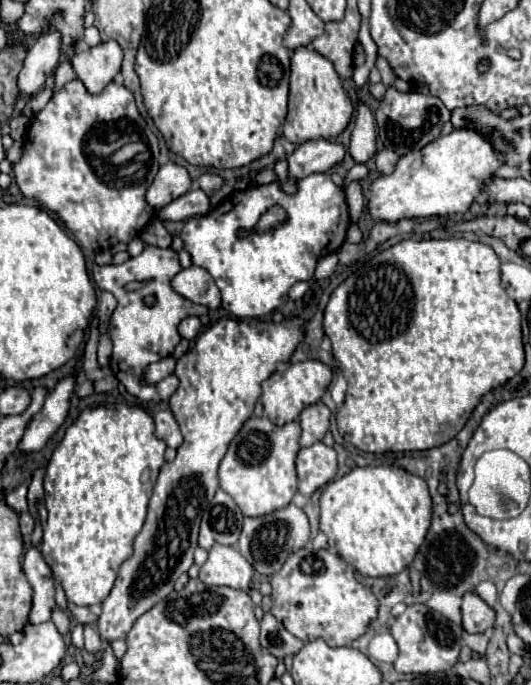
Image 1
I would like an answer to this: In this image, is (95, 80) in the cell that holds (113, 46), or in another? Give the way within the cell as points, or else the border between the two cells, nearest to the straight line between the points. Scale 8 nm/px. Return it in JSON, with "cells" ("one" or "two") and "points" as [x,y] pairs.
{"cells":"one","points":[[106,74]]}

